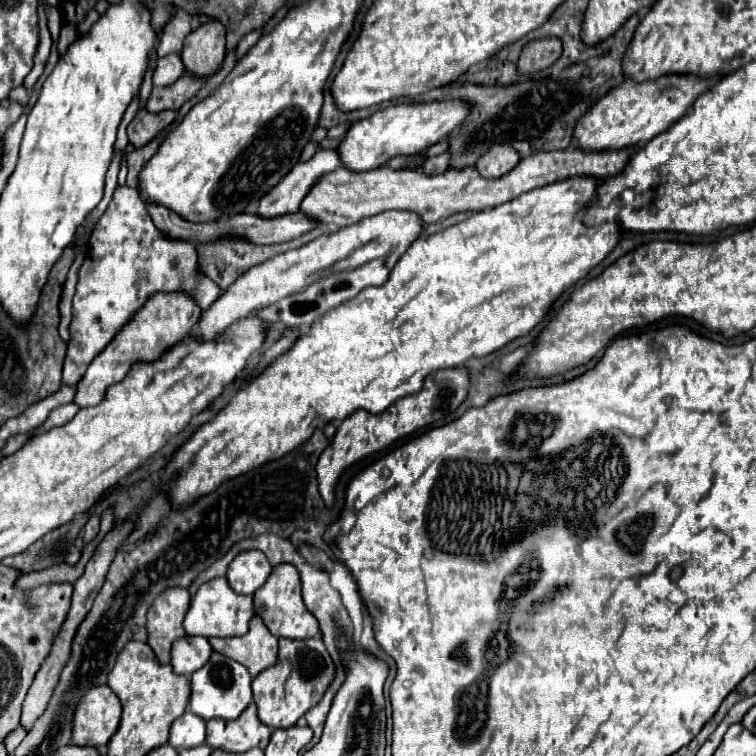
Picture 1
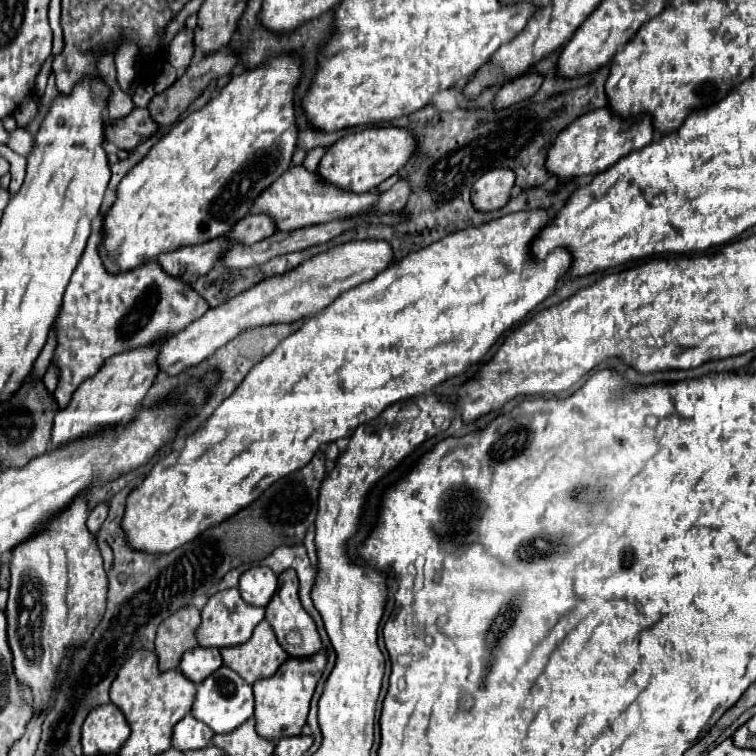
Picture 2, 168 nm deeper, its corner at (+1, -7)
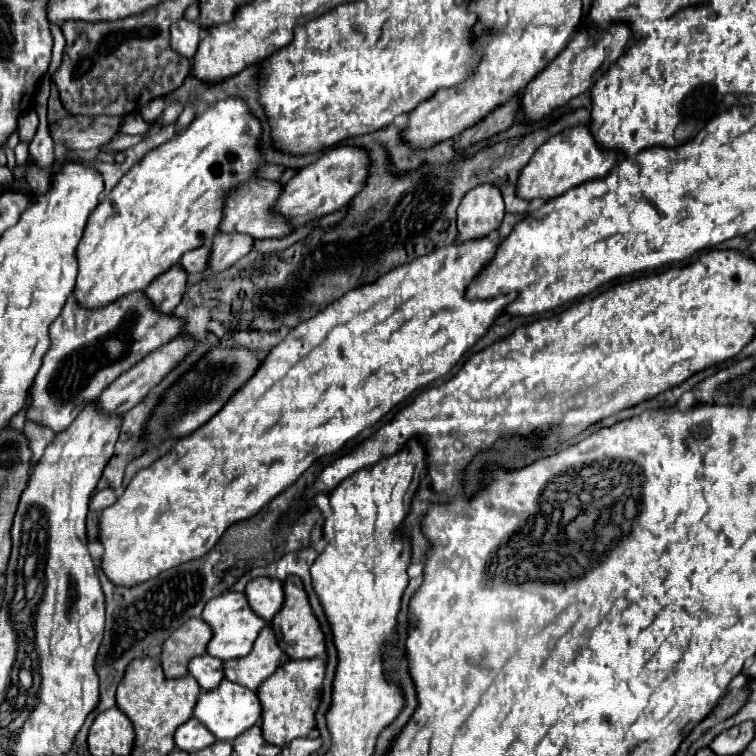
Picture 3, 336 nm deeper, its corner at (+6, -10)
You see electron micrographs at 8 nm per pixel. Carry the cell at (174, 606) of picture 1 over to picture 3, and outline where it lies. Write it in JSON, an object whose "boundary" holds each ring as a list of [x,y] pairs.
{"boundary":[[[191,618],[181,628],[177,628],[163,646],[161,666],[165,676],[169,678],[187,676],[189,660],[193,660],[193,656],[203,656],[207,652],[207,644],[211,638],[213,638],[211,628],[199,618]]]}

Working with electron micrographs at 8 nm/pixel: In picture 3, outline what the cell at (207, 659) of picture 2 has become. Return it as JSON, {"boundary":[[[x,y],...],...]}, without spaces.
{"boundary":[[[209,654],[197,656],[189,662],[189,674],[197,678],[197,682],[201,684],[201,688],[205,692],[217,688],[217,684],[221,684],[221,680],[225,678],[223,672],[223,662],[219,658],[213,658]]]}

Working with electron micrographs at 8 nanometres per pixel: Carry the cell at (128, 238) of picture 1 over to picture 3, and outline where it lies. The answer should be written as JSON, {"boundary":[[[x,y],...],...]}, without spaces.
{"boundary":[[[133,292],[129,296],[123,296],[121,300],[95,310],[85,310],[79,304],[75,304],[73,294],[69,296],[63,312],[59,318],[51,324],[51,348],[43,358],[43,366],[35,376],[35,382],[31,386],[31,404],[27,408],[27,420],[51,428],[55,434],[63,432],[63,428],[69,428],[69,424],[77,418],[77,414],[91,402],[99,398],[99,394],[123,372],[127,372],[131,366],[135,366],[139,360],[143,360],[149,352],[157,350],[159,346],[173,340],[181,330],[181,320],[175,320],[171,314],[159,314],[153,312],[151,302],[145,298],[145,292]]]}

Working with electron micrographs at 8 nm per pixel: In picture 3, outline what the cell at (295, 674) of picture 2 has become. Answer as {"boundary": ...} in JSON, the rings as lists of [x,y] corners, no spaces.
{"boundary":[[[311,658],[285,662],[283,666],[277,668],[277,672],[271,678],[267,678],[261,684],[261,688],[257,690],[257,696],[263,704],[261,730],[269,744],[283,748],[295,738],[305,738],[315,728],[317,724],[315,712],[319,710],[323,680],[325,680],[325,660]]]}

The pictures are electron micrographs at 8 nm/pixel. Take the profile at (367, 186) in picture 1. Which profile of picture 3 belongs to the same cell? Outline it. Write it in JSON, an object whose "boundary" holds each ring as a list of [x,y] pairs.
{"boundary":[[[253,180],[249,184],[241,184],[237,192],[229,192],[225,196],[225,216],[221,220],[221,232],[225,234],[247,234],[251,238],[283,238],[289,232],[289,224],[281,220],[281,216],[273,216],[269,208],[275,204],[277,196],[281,192],[281,186],[271,180]]]}

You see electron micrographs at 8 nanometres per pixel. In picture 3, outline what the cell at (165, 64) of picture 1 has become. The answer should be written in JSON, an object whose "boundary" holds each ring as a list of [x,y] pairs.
{"boundary":[[[181,18],[171,26],[171,46],[179,54],[191,58],[197,52],[201,34],[203,34],[203,28],[197,22],[189,22],[187,18]]]}

